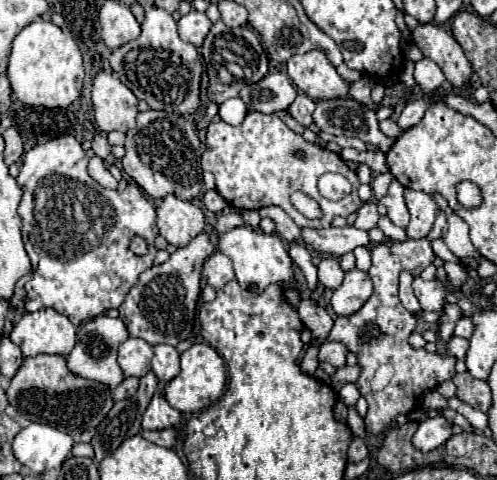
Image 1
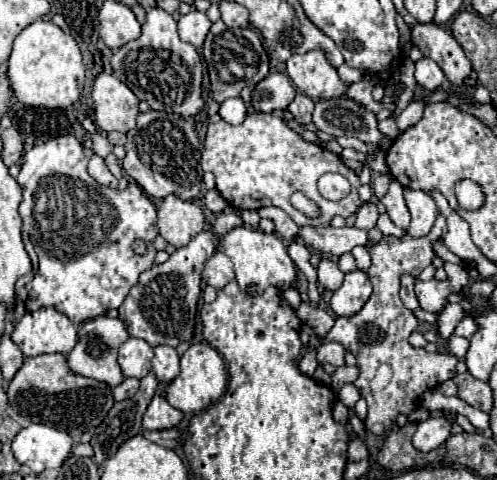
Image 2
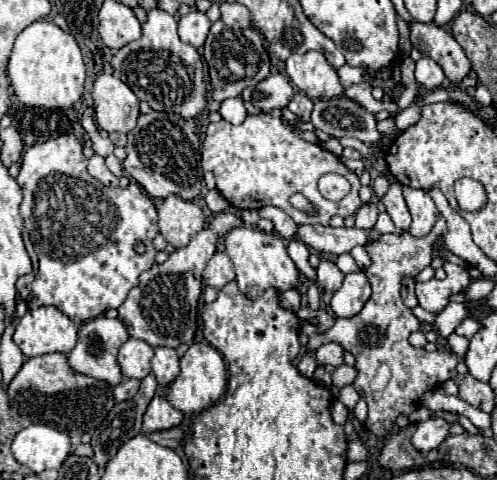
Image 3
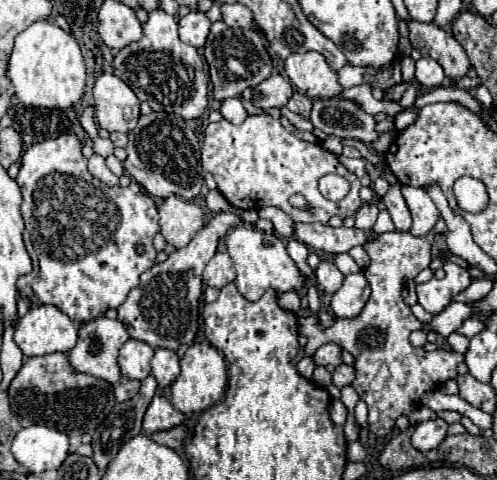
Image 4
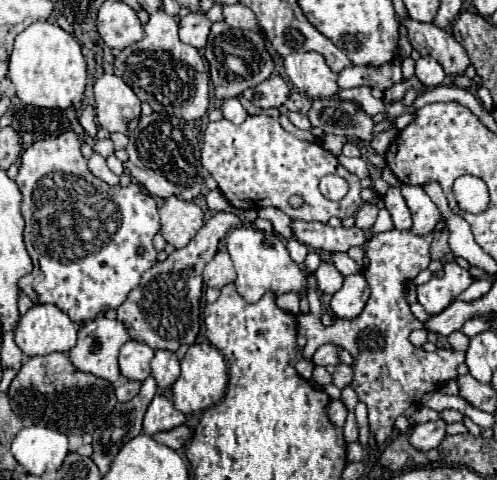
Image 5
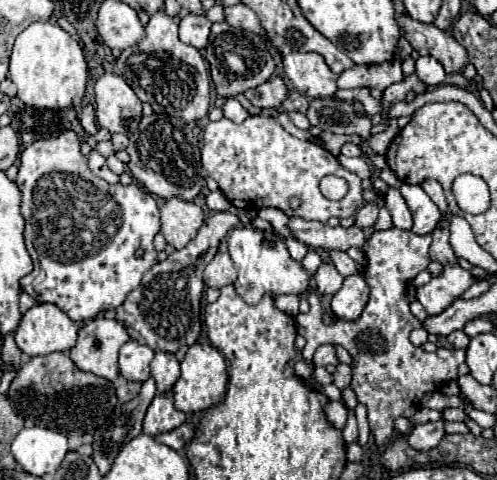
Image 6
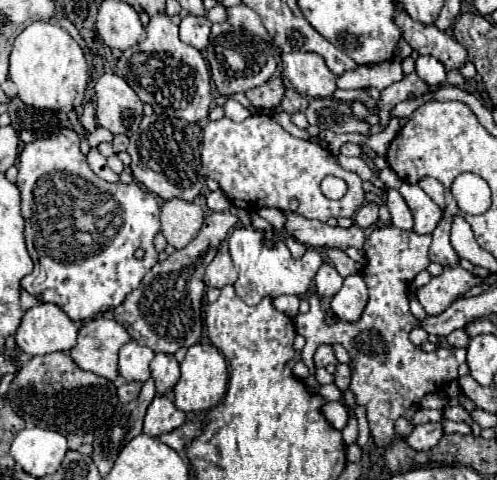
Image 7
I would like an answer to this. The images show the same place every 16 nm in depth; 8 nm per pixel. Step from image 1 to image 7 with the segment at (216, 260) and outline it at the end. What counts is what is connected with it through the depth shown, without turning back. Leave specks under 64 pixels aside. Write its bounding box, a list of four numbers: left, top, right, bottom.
[204,250,238,288]

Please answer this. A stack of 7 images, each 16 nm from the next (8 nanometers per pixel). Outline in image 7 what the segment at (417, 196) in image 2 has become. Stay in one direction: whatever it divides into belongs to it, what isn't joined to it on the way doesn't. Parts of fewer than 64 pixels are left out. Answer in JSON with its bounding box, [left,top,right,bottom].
[398,182,442,234]

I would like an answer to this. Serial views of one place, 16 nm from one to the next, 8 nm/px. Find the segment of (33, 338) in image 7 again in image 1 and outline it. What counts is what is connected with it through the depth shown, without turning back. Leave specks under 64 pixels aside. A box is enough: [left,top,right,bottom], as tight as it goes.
[10,308,76,354]

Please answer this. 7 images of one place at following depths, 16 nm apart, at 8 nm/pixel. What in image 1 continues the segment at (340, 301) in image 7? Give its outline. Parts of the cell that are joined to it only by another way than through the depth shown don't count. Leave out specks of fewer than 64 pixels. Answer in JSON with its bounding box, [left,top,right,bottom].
[330,268,373,316]

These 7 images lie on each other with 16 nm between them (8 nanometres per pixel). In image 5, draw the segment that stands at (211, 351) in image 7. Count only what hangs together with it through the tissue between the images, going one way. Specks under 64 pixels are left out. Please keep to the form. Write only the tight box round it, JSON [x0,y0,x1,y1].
[172,344,228,414]

